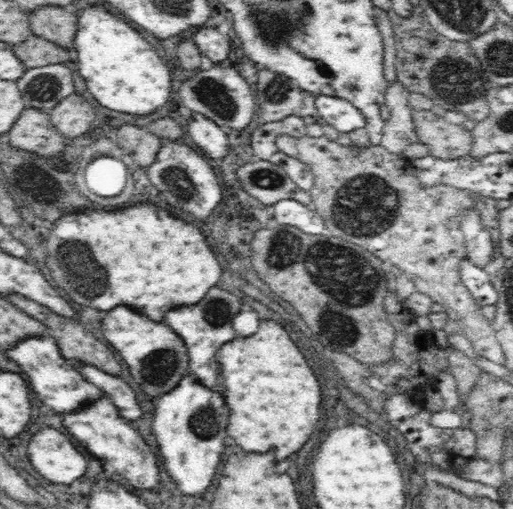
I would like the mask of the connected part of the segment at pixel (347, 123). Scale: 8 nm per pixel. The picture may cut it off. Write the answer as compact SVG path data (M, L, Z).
M318 96L315 99L317 115L340 133L362 130L366 119L352 103L331 96Z

